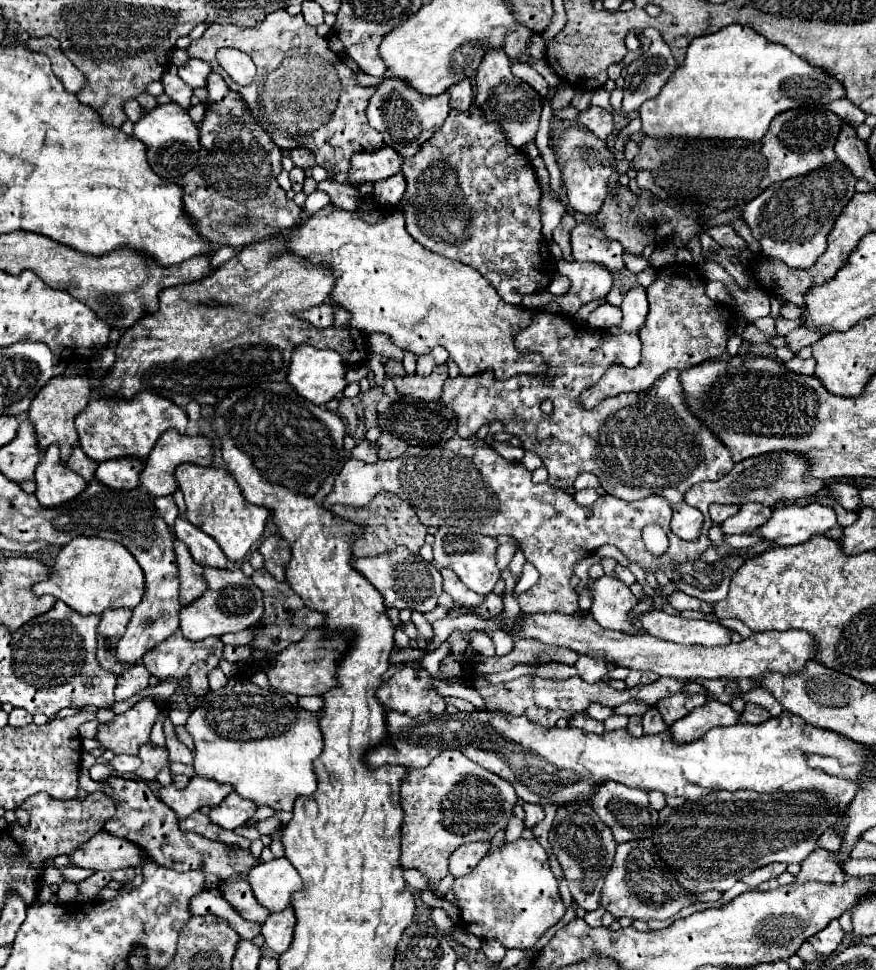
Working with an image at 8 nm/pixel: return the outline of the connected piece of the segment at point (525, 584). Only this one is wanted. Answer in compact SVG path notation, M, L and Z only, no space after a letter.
M525 563L525 565L523 565L523 575L521 575L515 591L527 591L529 587L533 587L533 585L537 583L537 579L539 579L537 569L535 569L531 563Z

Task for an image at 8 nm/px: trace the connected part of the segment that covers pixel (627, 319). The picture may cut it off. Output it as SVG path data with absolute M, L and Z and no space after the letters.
M635 287L625 293L623 297L623 321L615 327L609 327L609 333L637 333L643 327L643 321L647 319L649 305L647 305L647 295L643 287Z

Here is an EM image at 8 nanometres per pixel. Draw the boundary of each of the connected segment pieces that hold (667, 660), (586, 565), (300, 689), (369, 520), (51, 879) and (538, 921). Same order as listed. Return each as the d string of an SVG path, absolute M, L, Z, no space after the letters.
M535 613L535 617L529 617L531 621L523 623L523 637L539 639L547 645L561 645L569 647L581 655L593 655L603 657L605 661L613 661L617 665L629 667L629 669L641 669L641 671L655 671L661 677L675 677L675 679L721 679L721 677L755 677L759 673L767 671L779 671L779 673L795 673L801 669L811 655L815 653L815 643L811 635L805 631L763 631L753 633L751 637L729 643L721 647L701 647L701 645L679 645L671 641L663 641L657 637L651 637L647 633L619 633L619 631L607 631L597 625L597 621L587 615L561 615L561 613Z
M595 553L583 560L581 560L574 568L574 574L580 578L583 583L587 583L588 580L588 570L594 564L600 562L600 557Z
M309 629L301 641L291 643L287 649L283 649L277 655L275 663L265 671L271 691L295 693L299 697L325 693L335 685L335 659L345 651L345 647L345 635L323 635L321 629Z
M379 493L369 507L343 507L343 505L333 505L331 511L343 519L355 521L365 525L365 533L363 537L359 537L353 543L353 555L355 559L359 557L379 557L387 551L391 551L393 547L407 547L411 553L419 553L419 549L425 543L427 537L427 527L419 521L419 517L415 515L415 511L411 509L411 505L407 505L407 501L399 499L393 493Z
M51 865L51 867L45 867L45 871L43 871L43 881L45 881L47 885L61 885L61 883L65 881L65 877L61 875L61 871L59 871L55 865Z
M517 839L489 849L473 873L455 879L453 895L465 929L479 939L495 939L507 949L531 949L567 909L547 853L537 839Z

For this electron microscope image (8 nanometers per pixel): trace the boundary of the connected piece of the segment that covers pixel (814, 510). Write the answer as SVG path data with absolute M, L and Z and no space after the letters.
M809 503L809 505L787 505L781 509L775 509L771 519L754 534L740 534L740 535L724 535L723 541L726 545L733 549L749 548L761 541L761 539L769 539L775 545L781 547L791 547L791 545L799 545L809 541L813 535L823 535L829 529L833 529L837 525L837 513L833 507L829 505L819 505L819 503Z

